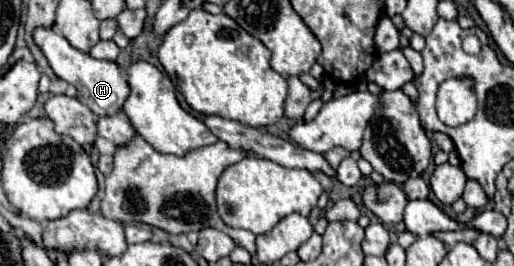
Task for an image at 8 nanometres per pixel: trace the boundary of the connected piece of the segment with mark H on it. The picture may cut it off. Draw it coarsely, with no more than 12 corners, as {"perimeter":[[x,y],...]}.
{"perimeter":[[38,28],[58,78],[96,116],[122,112],[128,82],[116,62],[78,52],[60,32]]}

